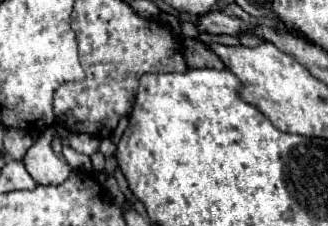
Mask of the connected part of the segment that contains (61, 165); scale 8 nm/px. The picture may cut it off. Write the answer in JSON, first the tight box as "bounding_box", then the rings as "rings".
{"bounding_box":[23,127,71,185],"rings":[[[53,127],[45,129],[23,157],[23,163],[37,185],[59,185],[71,175],[71,167],[67,165],[67,161],[57,157],[51,149],[53,137],[55,129]]]}

